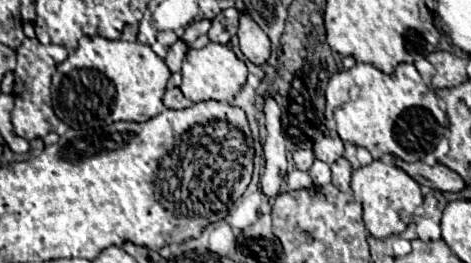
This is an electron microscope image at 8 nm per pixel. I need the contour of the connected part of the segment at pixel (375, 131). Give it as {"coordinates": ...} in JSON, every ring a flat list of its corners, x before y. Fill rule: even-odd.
{"coordinates":[[355,64,351,70,337,72,327,84,327,108,325,108,325,126,339,134,343,142,367,148,373,158,381,160,391,154,403,162,425,160,447,134,445,110,431,86,423,82,413,64,399,64,395,74,383,74,371,64]]}

